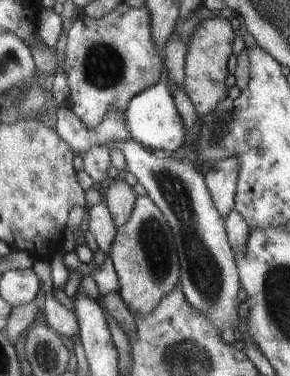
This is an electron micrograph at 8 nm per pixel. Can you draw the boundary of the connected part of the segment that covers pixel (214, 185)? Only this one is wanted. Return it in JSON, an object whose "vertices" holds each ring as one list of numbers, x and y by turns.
{"vertices":[[226,158,214,163,205,176,205,186,210,199,226,223,230,212,235,209,235,191,239,165,236,158]]}

